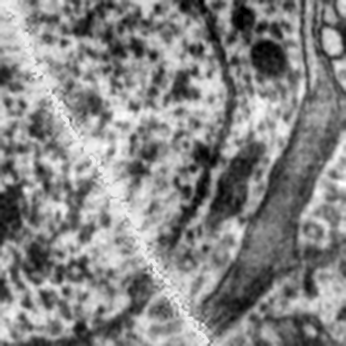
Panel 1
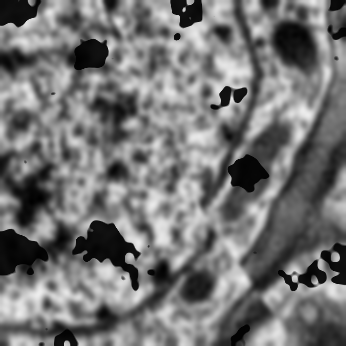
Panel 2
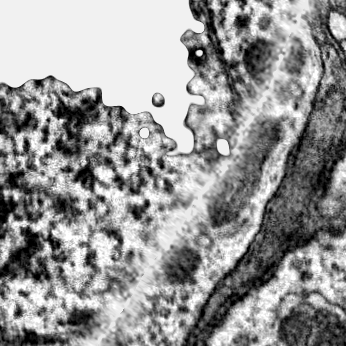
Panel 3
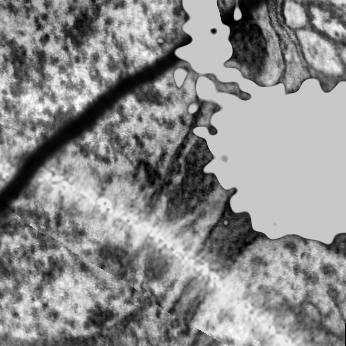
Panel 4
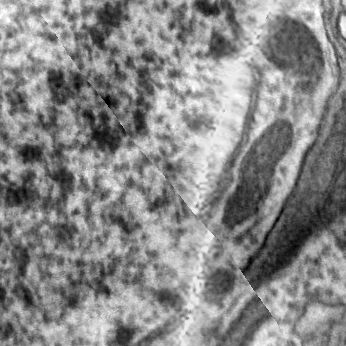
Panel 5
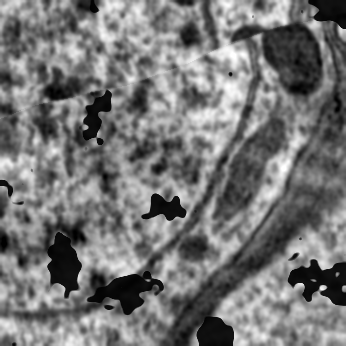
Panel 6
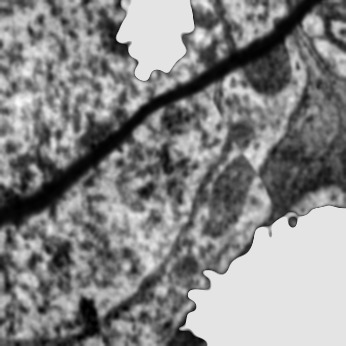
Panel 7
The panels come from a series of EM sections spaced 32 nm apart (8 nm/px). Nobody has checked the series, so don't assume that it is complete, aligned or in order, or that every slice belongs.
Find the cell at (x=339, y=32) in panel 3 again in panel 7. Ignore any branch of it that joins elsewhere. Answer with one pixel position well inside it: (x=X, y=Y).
(x=314, y=25)

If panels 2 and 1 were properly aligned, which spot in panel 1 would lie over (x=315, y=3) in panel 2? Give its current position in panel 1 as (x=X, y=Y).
(x=289, y=19)

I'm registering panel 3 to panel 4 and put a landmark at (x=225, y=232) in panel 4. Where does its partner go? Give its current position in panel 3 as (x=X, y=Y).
(x=267, y=236)

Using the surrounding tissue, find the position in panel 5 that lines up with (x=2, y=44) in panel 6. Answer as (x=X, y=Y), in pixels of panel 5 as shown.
(x=46, y=90)

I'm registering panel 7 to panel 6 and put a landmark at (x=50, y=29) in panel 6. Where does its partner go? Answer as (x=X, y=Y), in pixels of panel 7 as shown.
(x=82, y=72)

